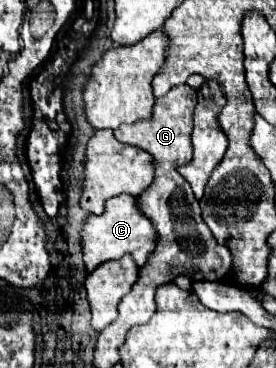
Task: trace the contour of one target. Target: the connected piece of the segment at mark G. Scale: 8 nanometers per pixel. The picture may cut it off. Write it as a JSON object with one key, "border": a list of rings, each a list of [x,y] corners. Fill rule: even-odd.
{"border":[[[188,85],[172,87],[164,97],[156,99],[152,117],[132,125],[120,125],[114,131],[114,137],[124,145],[134,145],[150,153],[154,161],[154,181],[152,185],[136,197],[140,213],[152,221],[156,231],[156,249],[148,255],[142,275],[162,273],[168,279],[174,273],[190,273],[198,279],[224,279],[230,267],[230,251],[216,243],[214,235],[208,231],[208,225],[200,217],[200,205],[192,195],[186,179],[176,171],[180,165],[192,159],[192,111],[196,107],[196,91]]]}

